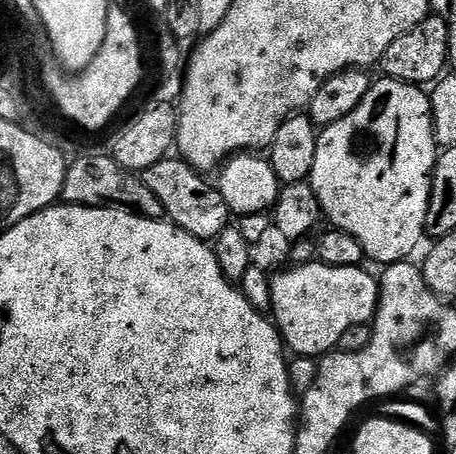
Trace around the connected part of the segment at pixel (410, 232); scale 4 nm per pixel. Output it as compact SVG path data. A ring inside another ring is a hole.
M380 79L370 83L367 98L351 114L320 129L307 183L315 190L315 198L319 198L324 219L330 220L336 231L351 234L370 261L388 266L408 261L417 243L426 239L427 202L439 149L433 133L430 93L415 84Z

